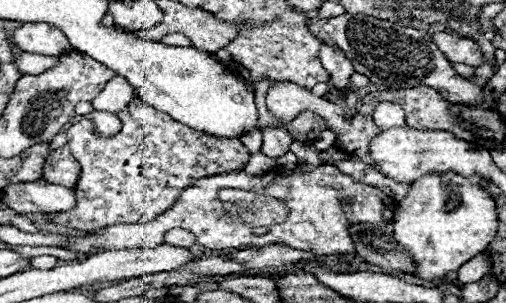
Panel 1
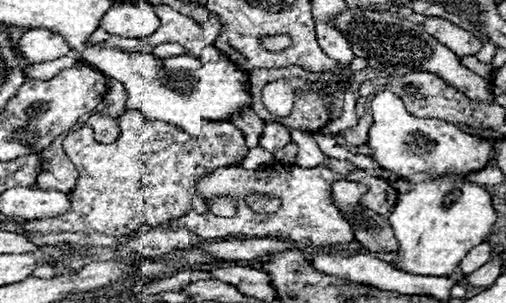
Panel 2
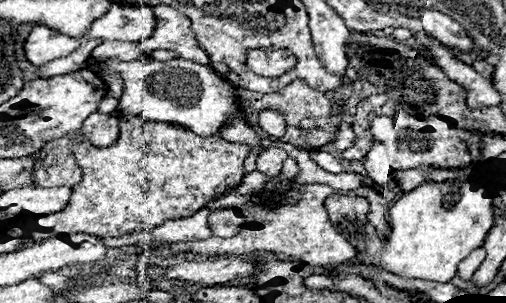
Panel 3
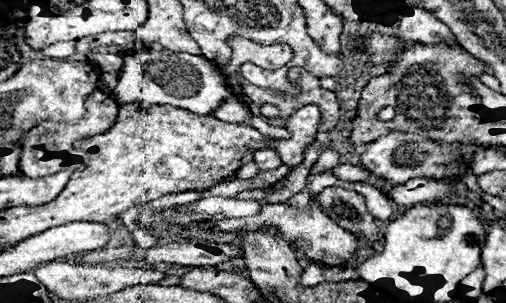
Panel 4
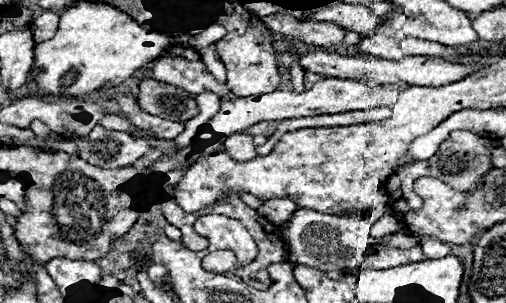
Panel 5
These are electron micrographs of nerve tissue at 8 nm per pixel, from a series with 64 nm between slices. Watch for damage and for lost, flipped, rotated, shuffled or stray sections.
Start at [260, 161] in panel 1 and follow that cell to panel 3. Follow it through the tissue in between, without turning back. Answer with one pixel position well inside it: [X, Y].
[254, 183]

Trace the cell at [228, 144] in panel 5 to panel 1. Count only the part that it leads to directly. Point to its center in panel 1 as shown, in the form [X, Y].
[277, 142]

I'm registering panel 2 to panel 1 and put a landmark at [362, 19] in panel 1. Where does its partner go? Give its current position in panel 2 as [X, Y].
[363, 10]

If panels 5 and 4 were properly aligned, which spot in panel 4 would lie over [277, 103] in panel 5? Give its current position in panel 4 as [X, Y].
[232, 209]

